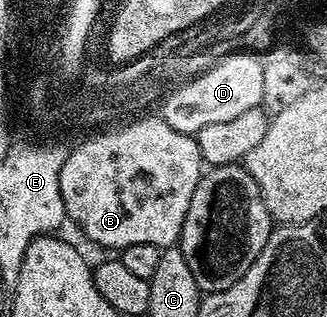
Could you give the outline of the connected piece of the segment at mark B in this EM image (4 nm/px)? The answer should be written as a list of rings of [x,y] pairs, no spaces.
[[[149,115],[88,135],[84,144],[68,151],[65,166],[61,166],[61,198],[65,202],[67,217],[99,246],[116,250],[138,243],[148,243],[161,249],[174,247],[184,228],[189,202],[193,202],[193,190],[197,190],[199,179],[205,171],[201,150],[192,133],[173,130],[162,115]]]

